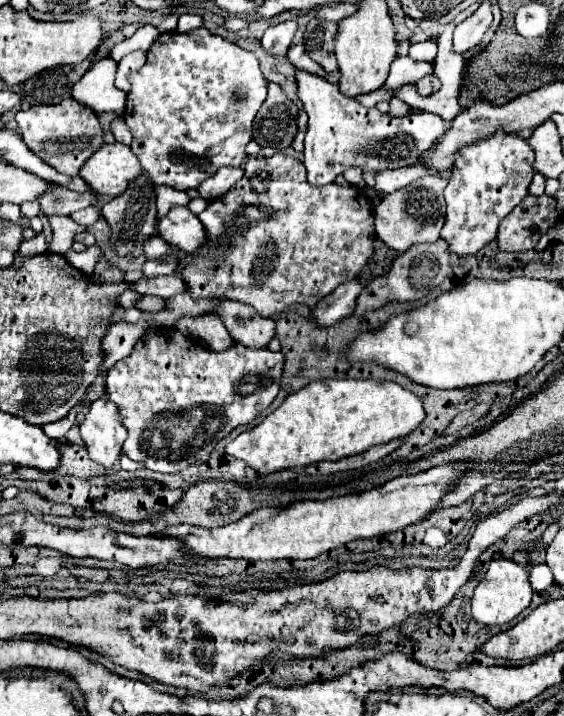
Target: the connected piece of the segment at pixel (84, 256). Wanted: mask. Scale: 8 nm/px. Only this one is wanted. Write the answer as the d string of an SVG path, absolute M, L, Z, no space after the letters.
M92 246L92 248L86 248L84 252L72 252L70 264L84 274L92 274L92 270L98 262L98 256L102 256L102 250L98 246Z

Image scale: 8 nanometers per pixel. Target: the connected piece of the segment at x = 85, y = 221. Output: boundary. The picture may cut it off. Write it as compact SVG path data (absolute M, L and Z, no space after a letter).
M88 206L88 208L84 208L84 210L78 210L78 212L74 212L72 214L72 218L78 222L78 224L82 224L82 226L92 226L98 218L100 218L100 212L98 212L98 208L94 208L94 206Z

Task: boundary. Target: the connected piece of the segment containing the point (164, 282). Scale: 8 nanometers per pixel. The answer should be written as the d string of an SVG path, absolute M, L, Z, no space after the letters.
M172 274L172 276L152 276L152 278L142 276L134 284L130 284L130 288L138 294L152 294L152 296L160 296L160 298L170 298L178 292L186 292L186 284L176 274Z

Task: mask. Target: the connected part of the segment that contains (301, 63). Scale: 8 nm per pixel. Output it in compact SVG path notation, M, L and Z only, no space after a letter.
M298 42L298 44L292 44L292 46L290 46L288 58L290 58L290 62L292 62L296 68L306 68L308 72L318 72L320 76L326 76L326 72L322 72L322 68L318 68L318 64L314 64L314 62L310 60L310 56L308 56L303 42Z

